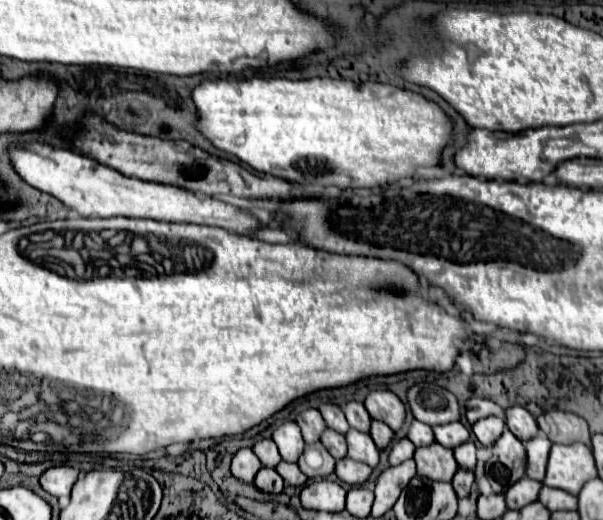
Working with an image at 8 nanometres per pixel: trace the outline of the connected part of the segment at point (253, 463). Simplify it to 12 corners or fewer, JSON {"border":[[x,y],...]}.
{"border":[[240,449],[232,459],[232,475],[252,483],[260,459],[252,449]]}

